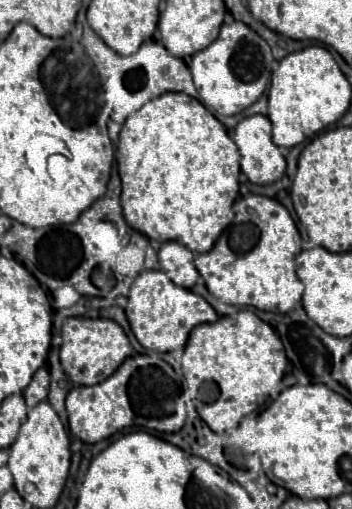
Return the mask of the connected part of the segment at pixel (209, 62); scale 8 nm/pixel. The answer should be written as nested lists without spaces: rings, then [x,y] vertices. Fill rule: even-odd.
[[[235,21],[231,25],[223,25],[219,37],[189,59],[189,69],[197,87],[197,100],[207,105],[212,113],[217,113],[213,114],[215,116],[232,116],[245,111],[261,97],[273,71],[273,55],[265,39],[245,23]]]

